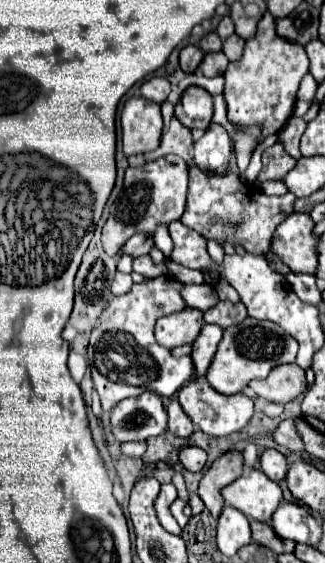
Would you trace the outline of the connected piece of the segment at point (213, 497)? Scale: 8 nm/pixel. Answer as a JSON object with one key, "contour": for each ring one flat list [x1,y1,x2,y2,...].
{"contour":[[230,451,230,453,224,453,222,457,218,457,212,463,212,467,204,473,200,487,198,487,198,495,214,519,218,519,224,509,224,499,222,499,220,491,242,475,242,467,244,467,242,455]]}

